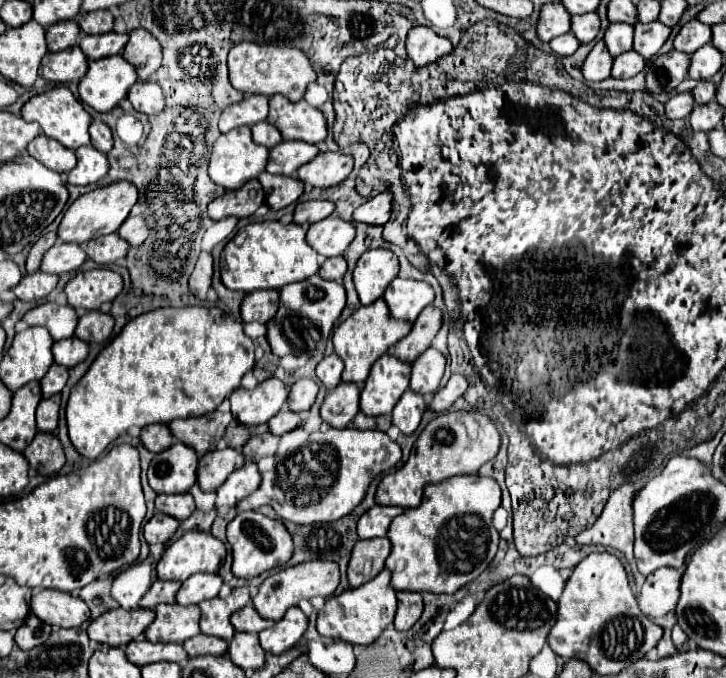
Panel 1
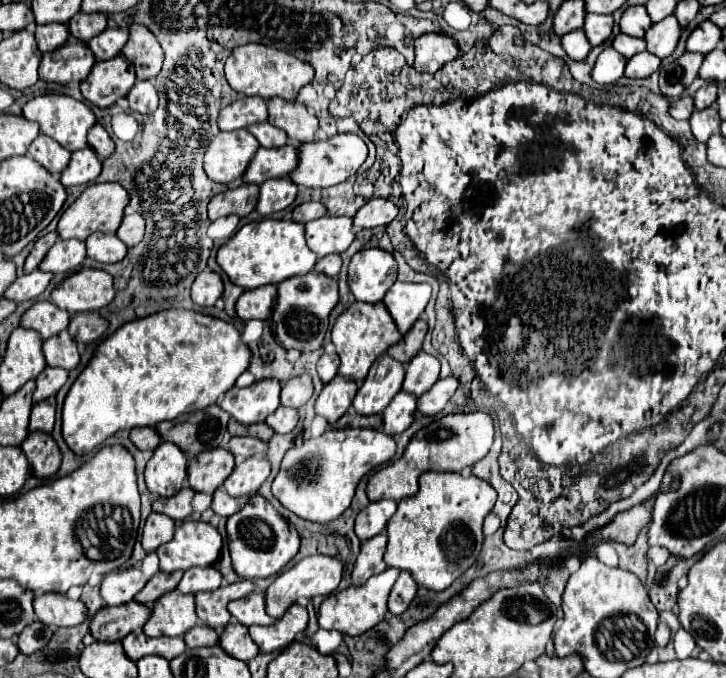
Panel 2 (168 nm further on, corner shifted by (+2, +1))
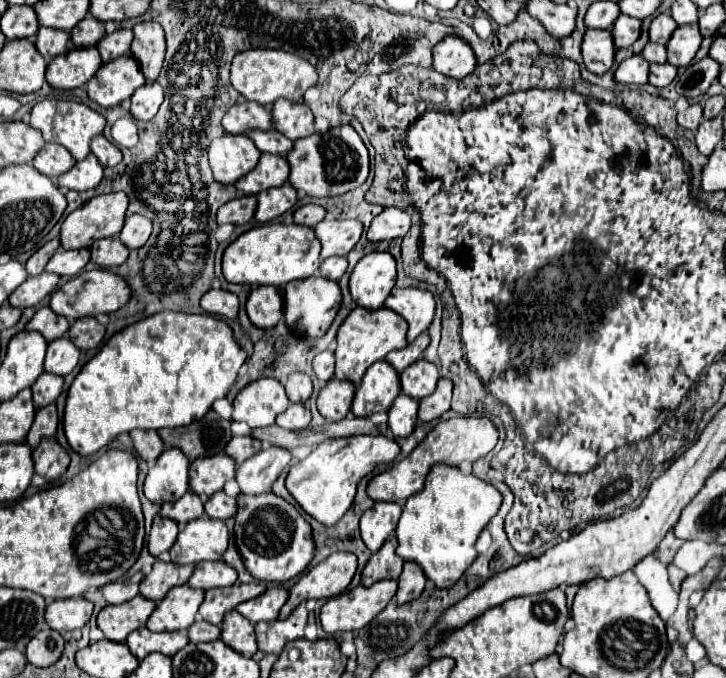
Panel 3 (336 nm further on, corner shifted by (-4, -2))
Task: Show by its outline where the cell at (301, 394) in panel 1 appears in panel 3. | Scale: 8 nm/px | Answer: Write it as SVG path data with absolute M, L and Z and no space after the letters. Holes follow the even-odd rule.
M292 372L286 380L286 394L290 402L306 402L312 396L312 380L302 372Z

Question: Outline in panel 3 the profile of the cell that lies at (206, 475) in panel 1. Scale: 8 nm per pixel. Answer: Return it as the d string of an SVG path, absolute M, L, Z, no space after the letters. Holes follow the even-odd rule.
M226 454L198 458L190 464L190 490L198 496L212 496L234 478L234 460Z

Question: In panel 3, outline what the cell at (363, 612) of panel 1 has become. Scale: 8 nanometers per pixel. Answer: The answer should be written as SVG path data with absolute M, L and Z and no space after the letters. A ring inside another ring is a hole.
M380 580L370 588L356 586L336 598L330 598L320 610L322 628L328 634L364 628L370 620L374 620L374 616L378 616L386 608L396 590L398 582Z

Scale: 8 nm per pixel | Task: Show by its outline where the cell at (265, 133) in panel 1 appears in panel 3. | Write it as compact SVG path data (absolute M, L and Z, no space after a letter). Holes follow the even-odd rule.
M270 128L270 130L250 130L246 132L246 136L256 144L256 148L260 152L268 152L268 154L278 154L278 156L286 156L292 148L292 140L288 140L286 136L282 136L278 130Z

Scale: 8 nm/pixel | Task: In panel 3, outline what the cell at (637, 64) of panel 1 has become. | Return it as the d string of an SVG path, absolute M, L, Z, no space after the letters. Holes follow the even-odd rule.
M650 64L650 74L648 74L648 82L652 84L652 86L668 86L672 80L674 80L674 76L676 76L676 72L678 72L678 68L674 68L672 64Z

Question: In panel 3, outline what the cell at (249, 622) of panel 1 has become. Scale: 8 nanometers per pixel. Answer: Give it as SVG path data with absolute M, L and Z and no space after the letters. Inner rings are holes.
M270 588L262 596L238 604L238 612L244 618L248 618L252 624L276 620L282 604L286 602L286 596L288 596L288 590L284 590L284 588Z

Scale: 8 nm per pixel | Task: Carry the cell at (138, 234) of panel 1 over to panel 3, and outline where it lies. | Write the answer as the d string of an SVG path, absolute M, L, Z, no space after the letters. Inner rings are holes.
M132 214L124 222L124 228L120 232L120 240L128 248L140 248L150 238L150 232L152 232L152 222L140 214Z

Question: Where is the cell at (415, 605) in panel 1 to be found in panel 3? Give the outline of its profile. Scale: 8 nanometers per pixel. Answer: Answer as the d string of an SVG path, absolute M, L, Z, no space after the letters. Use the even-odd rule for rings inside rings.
M406 562L404 572L400 574L396 604L406 604L406 602L416 600L422 594L424 584L426 584L426 576L424 576L422 568L418 568L418 564L414 564L414 562Z

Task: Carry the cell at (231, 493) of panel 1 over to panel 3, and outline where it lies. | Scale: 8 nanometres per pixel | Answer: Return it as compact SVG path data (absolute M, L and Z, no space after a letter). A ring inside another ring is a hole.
M268 446L256 456L248 458L236 470L236 482L242 494L264 494L270 492L274 480L288 466L290 452L284 448Z

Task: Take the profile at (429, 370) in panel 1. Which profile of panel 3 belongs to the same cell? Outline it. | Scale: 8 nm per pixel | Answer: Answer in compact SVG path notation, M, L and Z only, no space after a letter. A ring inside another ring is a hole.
M420 358L400 374L402 392L410 398L422 400L422 398L430 396L436 390L438 378L440 378L438 368L432 362Z

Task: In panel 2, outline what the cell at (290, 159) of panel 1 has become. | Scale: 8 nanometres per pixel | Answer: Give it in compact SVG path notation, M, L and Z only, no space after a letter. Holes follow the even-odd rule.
M284 145L280 149L264 149L260 147L250 161L242 183L264 183L266 179L286 177L292 169L296 169L298 151L294 145Z

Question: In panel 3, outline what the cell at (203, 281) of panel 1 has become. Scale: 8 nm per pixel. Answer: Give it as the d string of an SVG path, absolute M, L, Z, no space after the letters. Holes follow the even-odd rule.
M222 288L208 290L202 296L200 306L208 314L218 314L218 316L226 316L226 318L236 318L238 316L238 296L228 292L228 290L222 290Z

